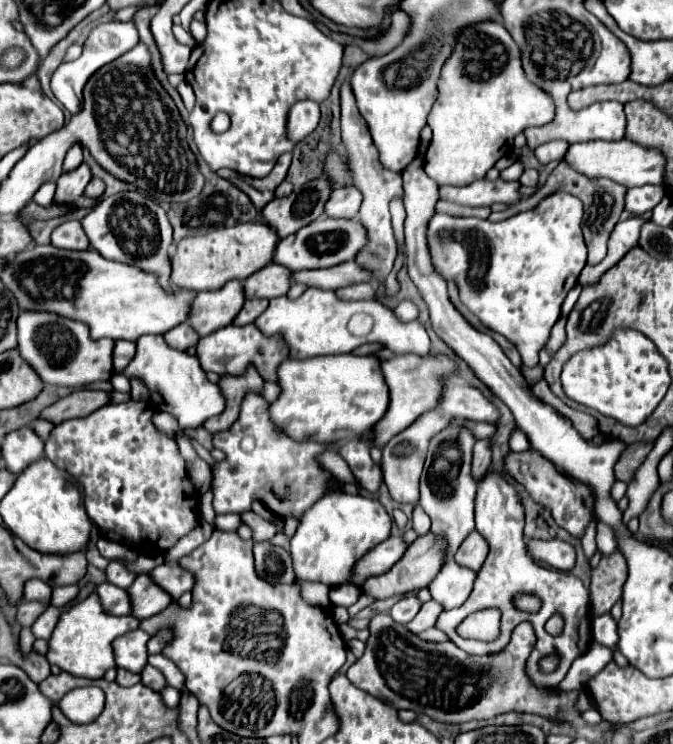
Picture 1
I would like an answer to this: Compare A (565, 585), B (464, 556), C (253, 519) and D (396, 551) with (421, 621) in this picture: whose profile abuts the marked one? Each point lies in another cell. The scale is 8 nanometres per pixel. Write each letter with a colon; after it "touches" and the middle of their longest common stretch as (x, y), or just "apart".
A: touches (438, 617)
B: apart
C: apart
D: apart

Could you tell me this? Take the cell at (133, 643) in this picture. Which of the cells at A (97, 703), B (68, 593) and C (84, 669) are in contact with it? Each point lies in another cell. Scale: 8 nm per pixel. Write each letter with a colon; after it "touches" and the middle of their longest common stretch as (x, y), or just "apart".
A: apart
B: apart
C: touches (115, 640)

